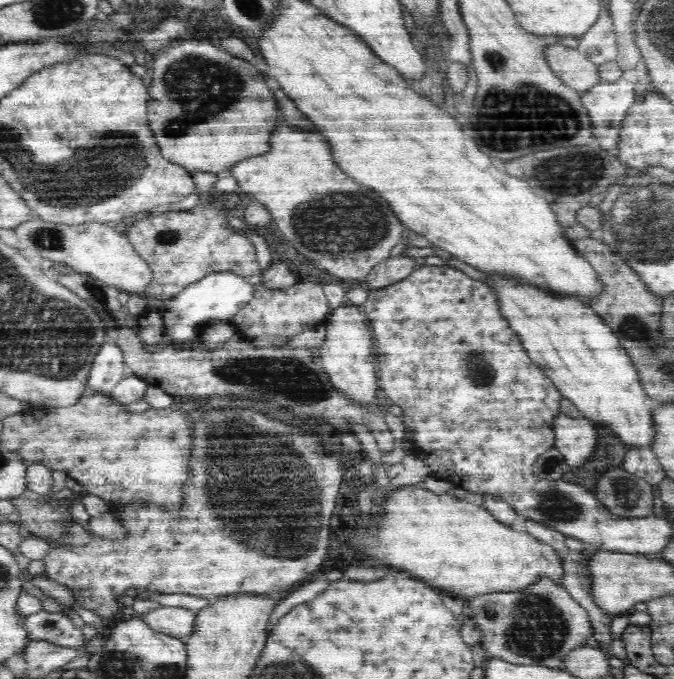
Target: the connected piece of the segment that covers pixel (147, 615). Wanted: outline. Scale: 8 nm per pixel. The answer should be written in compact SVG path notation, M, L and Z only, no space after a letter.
M163 605L139 614L138 617L155 632L177 637L183 642L191 634L192 621L195 620L193 612L181 607Z

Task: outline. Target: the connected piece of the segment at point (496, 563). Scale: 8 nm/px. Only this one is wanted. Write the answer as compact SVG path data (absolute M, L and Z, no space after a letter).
M421 485L400 486L400 488L392 490L392 492L388 492L388 496L386 496L386 500L384 500L384 504L382 504L382 510L380 510L376 516L372 516L372 520L360 522L354 530L350 530L348 544L358 546L358 548L350 548L350 550L358 550L358 552L362 552L366 558L372 558L372 560L376 560L376 562L380 562L380 564L390 564L390 566L396 566L396 568L404 568L404 570L408 572L408 576L420 578L420 580L424 580L424 584L428 584L428 586L432 586L432 588L442 588L448 590L448 592L452 592L454 596L458 595L461 598L465 597L467 599L486 594L486 592L496 592L496 590L506 592L506 590L510 590L510 588L524 588L526 584L530 584L540 572L544 572L546 576L556 577L556 579L560 581L562 565L560 565L560 557L556 555L552 547L538 542L538 540L532 538L530 534L518 534L518 532L514 532L512 528L508 528L508 526L504 526L504 524L494 520L494 517L483 506L474 505L451 494L440 495L424 487L418 488L418 486Z

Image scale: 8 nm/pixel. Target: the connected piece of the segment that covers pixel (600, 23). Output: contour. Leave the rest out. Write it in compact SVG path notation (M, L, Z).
M601 15L579 38L580 49L595 65L614 61L618 54L613 20Z

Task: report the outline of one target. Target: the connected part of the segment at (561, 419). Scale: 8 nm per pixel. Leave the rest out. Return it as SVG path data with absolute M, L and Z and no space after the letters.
M558 414L552 422L554 428L554 444L561 450L563 457L569 466L582 464L584 458L590 456L594 442L596 442L596 431L594 431L594 422L589 419L576 419Z

